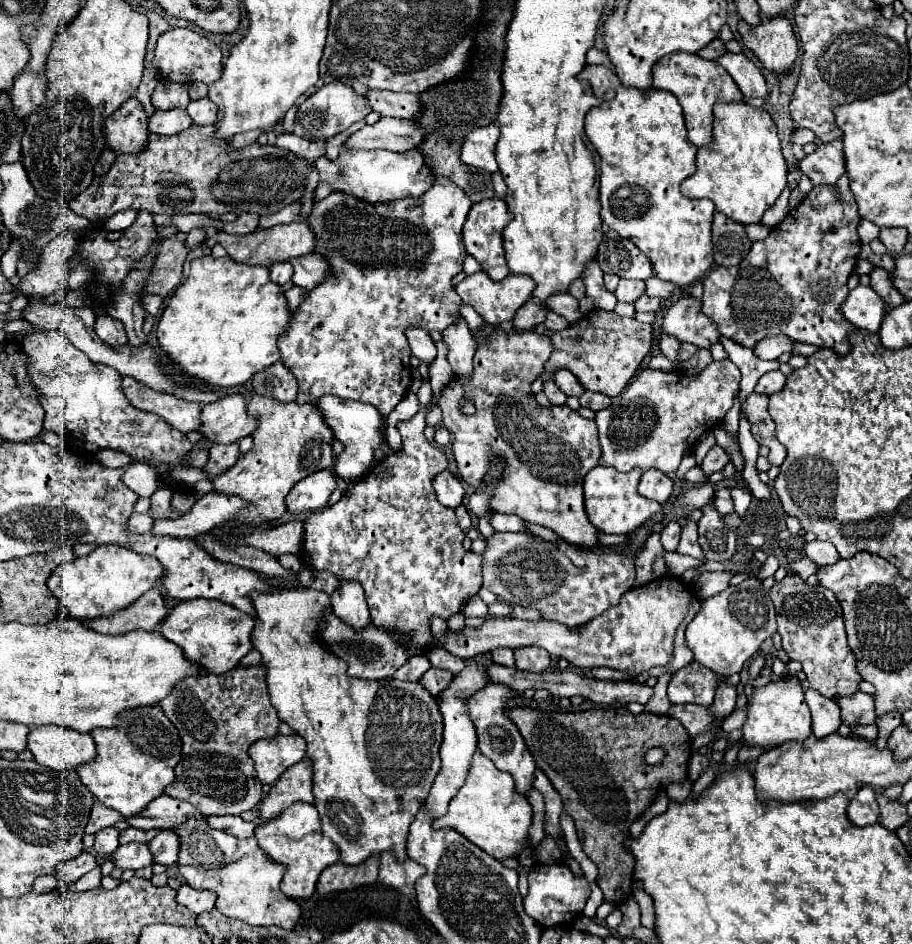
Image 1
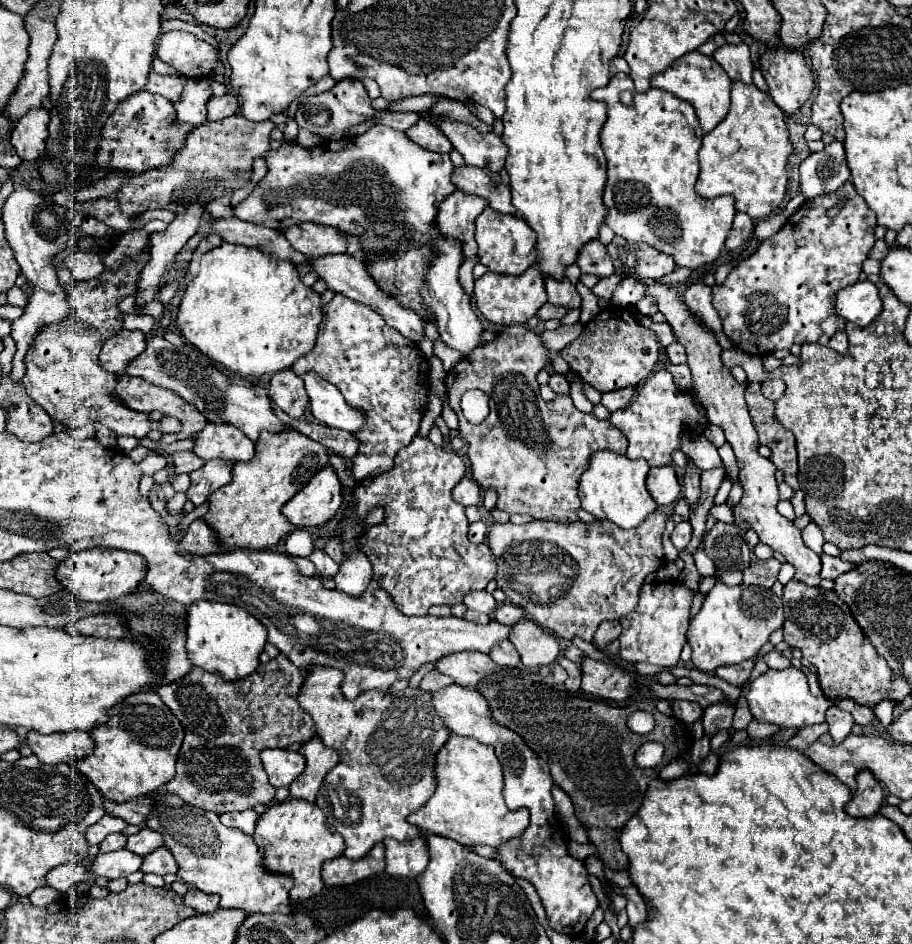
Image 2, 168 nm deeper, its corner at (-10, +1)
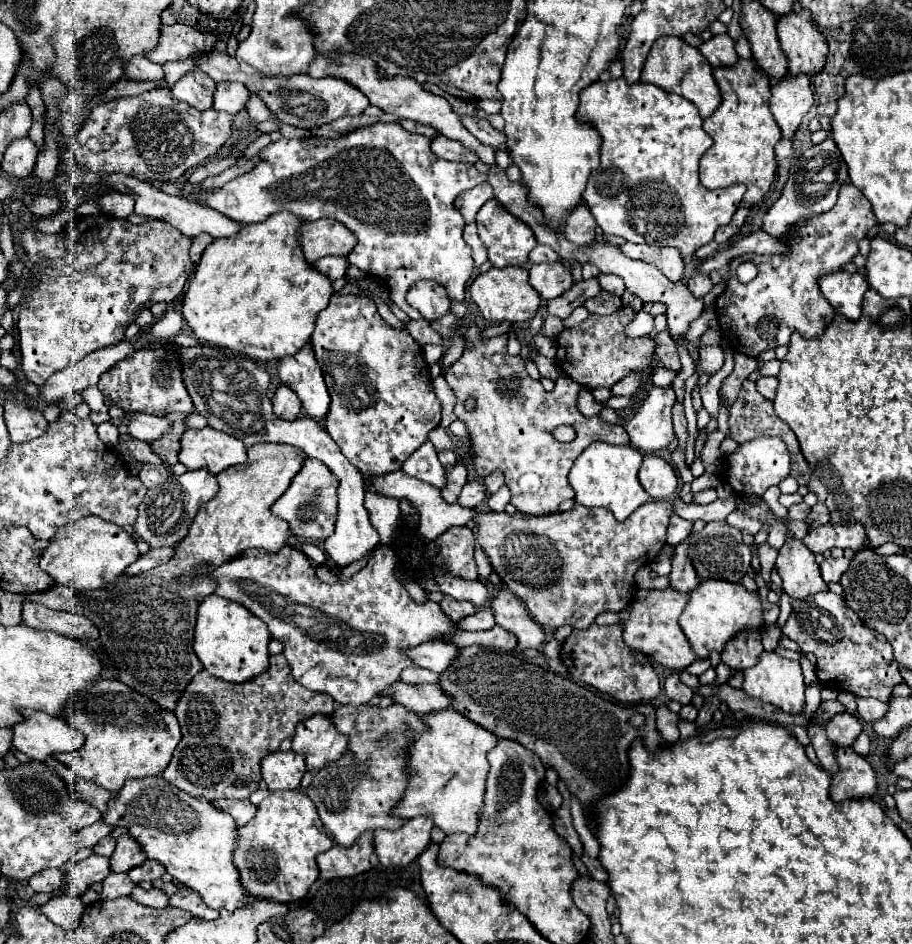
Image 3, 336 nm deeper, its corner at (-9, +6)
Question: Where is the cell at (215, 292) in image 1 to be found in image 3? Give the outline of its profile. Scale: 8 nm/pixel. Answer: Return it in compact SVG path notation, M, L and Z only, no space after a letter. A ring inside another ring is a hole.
M281 211L263 223L243 225L241 233L225 239L215 239L205 247L199 269L193 273L181 307L183 319L199 341L245 353L257 361L289 357L309 343L317 315L329 305L333 287L325 275L315 273L315 269L305 261L295 237L299 225L301 221L297 221L297 217Z

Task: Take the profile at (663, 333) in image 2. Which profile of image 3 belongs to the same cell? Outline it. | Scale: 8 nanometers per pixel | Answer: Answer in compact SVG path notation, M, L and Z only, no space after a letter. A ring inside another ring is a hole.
M639 311L635 319L629 323L629 335L631 337L641 337L641 335L651 335L655 331L653 317L645 311Z

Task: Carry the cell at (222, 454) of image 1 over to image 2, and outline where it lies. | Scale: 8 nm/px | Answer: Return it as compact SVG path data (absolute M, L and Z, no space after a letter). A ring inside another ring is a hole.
M210 460L200 470L190 474L190 488L186 490L188 500L194 506L204 504L210 494L222 486L226 486L232 480L232 462L226 460Z

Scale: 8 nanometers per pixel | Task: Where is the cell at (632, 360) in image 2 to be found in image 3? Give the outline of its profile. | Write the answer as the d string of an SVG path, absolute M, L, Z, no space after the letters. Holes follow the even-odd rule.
M621 307L619 311L611 313L611 315L589 315L587 321L583 321L577 327L565 329L559 337L557 337L557 365L563 369L565 375L569 375L573 381L577 381L579 385L585 385L589 389L597 389L597 387L613 387L617 381L621 381L623 377L627 377L633 371L643 371L651 365L653 361L653 353L655 353L655 341L651 337L627 337L627 325L631 319L631 309Z

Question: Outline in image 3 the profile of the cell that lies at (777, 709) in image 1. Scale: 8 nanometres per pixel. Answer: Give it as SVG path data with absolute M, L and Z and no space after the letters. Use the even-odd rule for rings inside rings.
M763 653L759 659L759 665L749 667L745 671L745 681L743 681L743 691L749 697L761 699L765 703L771 703L779 709L783 709L789 715L799 715L805 707L805 681L803 681L803 671L801 665L793 659L781 657L779 653Z

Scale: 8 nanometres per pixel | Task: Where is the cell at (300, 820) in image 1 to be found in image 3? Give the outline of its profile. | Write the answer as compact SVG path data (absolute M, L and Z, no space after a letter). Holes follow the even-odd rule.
M301 791L271 793L257 807L255 817L239 827L239 849L235 865L241 873L241 885L261 899L279 903L293 903L307 895L309 887L317 881L317 855L329 851L335 839L317 829L317 809L313 801Z

